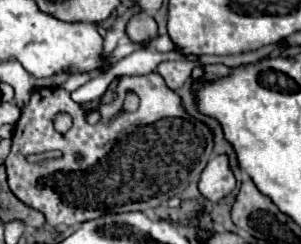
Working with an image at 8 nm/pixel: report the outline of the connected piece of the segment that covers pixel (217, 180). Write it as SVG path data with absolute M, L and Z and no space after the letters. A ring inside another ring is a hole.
M226 154L214 156L200 176L200 192L208 200L220 200L228 196L236 186L236 178L230 168L230 160Z

